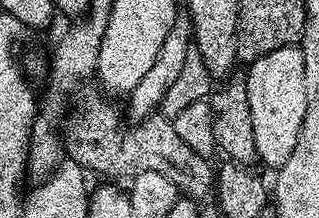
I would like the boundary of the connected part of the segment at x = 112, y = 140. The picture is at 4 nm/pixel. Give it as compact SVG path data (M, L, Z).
M87 96L65 121L65 152L88 173L100 172L103 178L137 174L165 174L173 186L177 186L184 197L203 202L214 193L216 169L211 168L208 157L196 154L177 135L174 123L162 114L152 114L134 125L131 136L123 136L123 124L119 112L106 100L108 97Z

